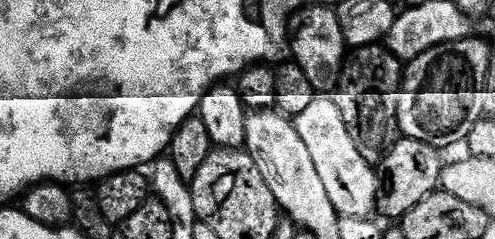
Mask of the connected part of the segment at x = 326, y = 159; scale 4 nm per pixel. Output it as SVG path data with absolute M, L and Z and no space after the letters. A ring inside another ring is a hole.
M316 96L305 112L294 115L293 121L301 140L305 140L305 148L309 148L309 156L313 156L335 211L343 218L371 218L379 205L381 178L376 167L357 152L338 101L331 96Z

